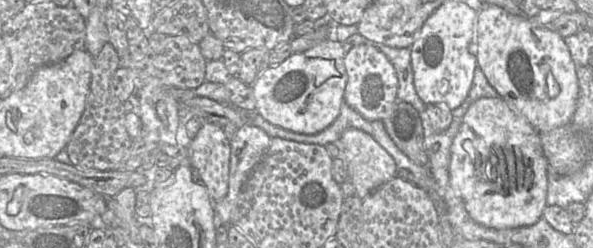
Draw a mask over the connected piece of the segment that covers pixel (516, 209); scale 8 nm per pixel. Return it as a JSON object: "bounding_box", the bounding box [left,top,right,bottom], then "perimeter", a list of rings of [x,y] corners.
{"bounding_box":[449,98,548,229],"perimeter":[[[481,98],[470,105],[451,145],[449,184],[476,223],[493,229],[536,223],[547,205],[548,171],[539,132],[506,100]]]}

